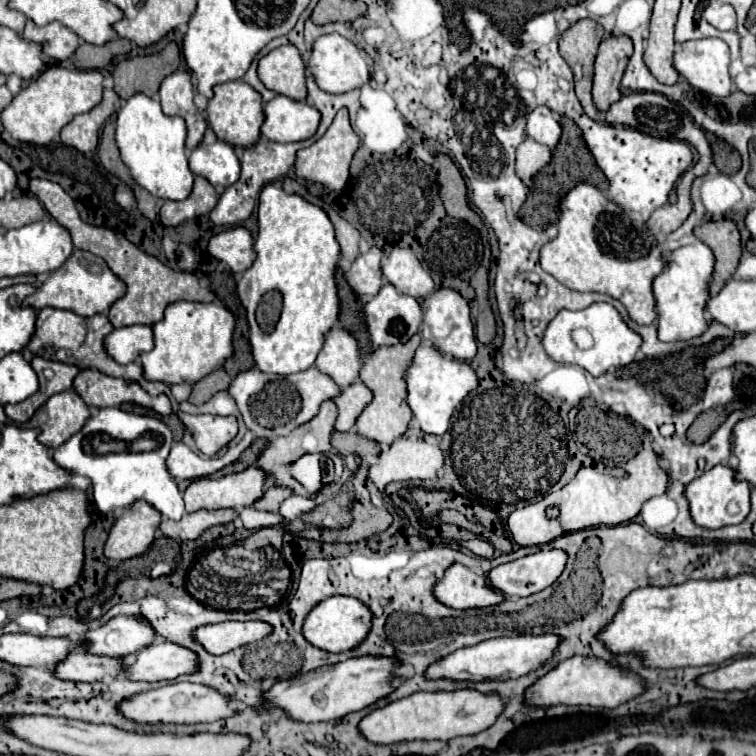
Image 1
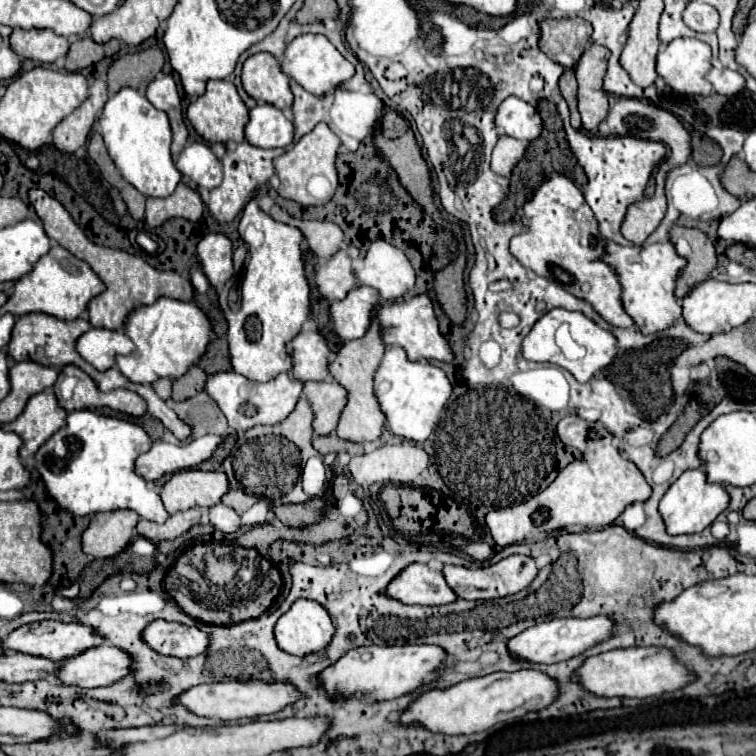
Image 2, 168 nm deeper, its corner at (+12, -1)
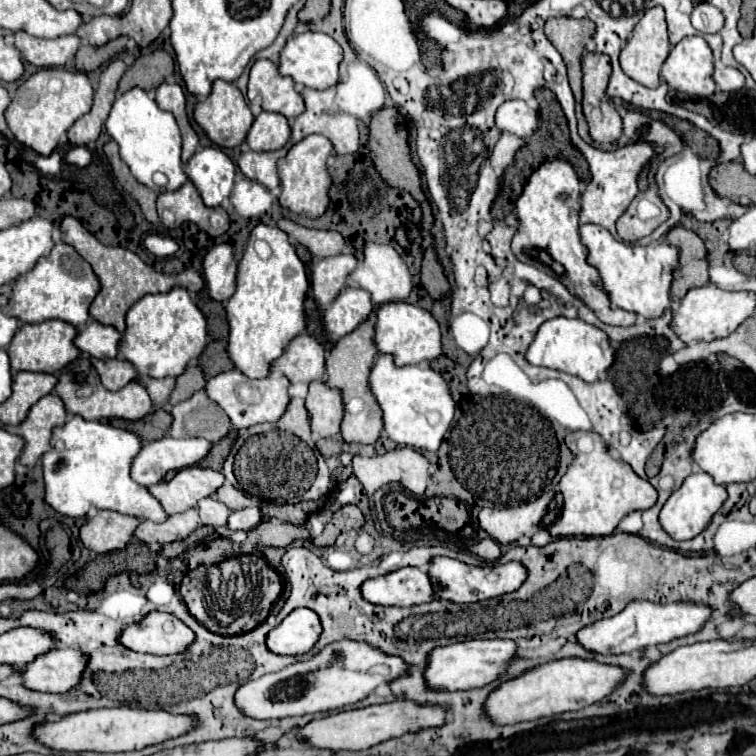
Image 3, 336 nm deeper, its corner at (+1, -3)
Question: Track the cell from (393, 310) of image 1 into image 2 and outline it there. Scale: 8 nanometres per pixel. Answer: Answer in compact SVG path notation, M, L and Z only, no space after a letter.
M356 286L344 300L336 300L330 304L330 320L334 332L342 340L356 340L364 336L370 326L372 308L378 302L378 294L374 288Z

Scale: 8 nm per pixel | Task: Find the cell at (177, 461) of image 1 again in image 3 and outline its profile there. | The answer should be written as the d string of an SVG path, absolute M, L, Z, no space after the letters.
M165 436L161 440L147 442L131 466L131 476L141 486L149 488L159 484L171 470L197 466L209 454L211 446L213 444L205 438L175 440Z

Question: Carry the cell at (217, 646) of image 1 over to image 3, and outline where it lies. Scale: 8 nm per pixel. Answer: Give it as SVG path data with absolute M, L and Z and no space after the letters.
M151 612L121 634L123 646L157 656L181 654L195 642L195 632L167 612Z

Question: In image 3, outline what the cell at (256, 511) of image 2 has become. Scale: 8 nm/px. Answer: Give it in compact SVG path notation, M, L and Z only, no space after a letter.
M253 506L253 508L243 508L243 510L237 510L237 512L231 512L227 526L231 530L253 530L261 522L263 522L261 508Z

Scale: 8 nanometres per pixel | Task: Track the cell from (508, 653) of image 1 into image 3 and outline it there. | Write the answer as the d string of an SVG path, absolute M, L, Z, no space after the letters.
M635 600L635 602L629 602L619 614L597 620L589 626L583 626L581 630L577 630L575 638L577 638L577 644L581 644L587 652L595 652L595 654L635 652L647 646L657 646L657 644L671 642L675 638L697 632L709 618L709 612L711 610L707 606L697 606L691 602L653 604L647 600Z

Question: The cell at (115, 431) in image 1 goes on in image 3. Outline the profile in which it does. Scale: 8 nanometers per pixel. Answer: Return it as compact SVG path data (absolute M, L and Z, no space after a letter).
M71 416L61 428L53 430L51 450L45 452L41 458L47 504L55 508L59 514L65 514L71 518L83 518L91 514L93 510L115 510L121 514L137 516L139 520L165 522L169 514L163 510L159 500L145 486L137 484L131 478L131 464L141 448L143 448L143 440L129 430L121 430L121 428L115 428L105 422L97 422L97 420L83 420L81 416Z

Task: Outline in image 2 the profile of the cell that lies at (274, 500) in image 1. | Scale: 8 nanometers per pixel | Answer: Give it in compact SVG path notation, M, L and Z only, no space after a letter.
M228 490L228 492L224 494L224 500L222 500L222 502L224 502L226 506L234 508L238 514L242 514L242 512L248 510L256 500L258 500L256 496L246 494L244 490Z

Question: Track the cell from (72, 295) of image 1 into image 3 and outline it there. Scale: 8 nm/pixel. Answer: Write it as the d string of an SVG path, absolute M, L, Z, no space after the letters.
M57 242L47 258L41 258L31 272L15 280L13 294L3 312L29 324L59 318L81 328L89 320L89 306L93 304L99 290L99 278L95 276L93 268L81 258L81 254L65 242Z

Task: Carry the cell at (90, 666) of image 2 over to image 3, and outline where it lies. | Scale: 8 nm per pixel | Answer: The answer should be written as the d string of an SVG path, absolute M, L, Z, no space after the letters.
M55 648L23 666L25 686L41 692L69 692L79 686L89 656L75 648Z

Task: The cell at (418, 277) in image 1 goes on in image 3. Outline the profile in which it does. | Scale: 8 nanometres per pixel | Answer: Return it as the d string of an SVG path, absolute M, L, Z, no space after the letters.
M367 244L365 258L351 272L351 280L371 292L373 304L407 300L413 280L403 256L391 244Z

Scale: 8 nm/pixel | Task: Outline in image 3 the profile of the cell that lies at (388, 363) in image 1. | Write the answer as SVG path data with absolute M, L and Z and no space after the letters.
M371 314L371 318L367 318L367 322L359 326L359 330L341 338L327 358L327 386L343 390L345 418L341 422L341 436L345 442L375 444L383 432L383 412L379 410L379 404L369 386L369 374L377 356L375 320L375 314Z

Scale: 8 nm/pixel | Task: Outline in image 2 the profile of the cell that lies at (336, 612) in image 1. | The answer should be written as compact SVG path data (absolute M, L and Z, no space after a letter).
M296 600L274 626L278 648L294 656L306 656L326 648L332 634L334 624L328 612L312 600Z

